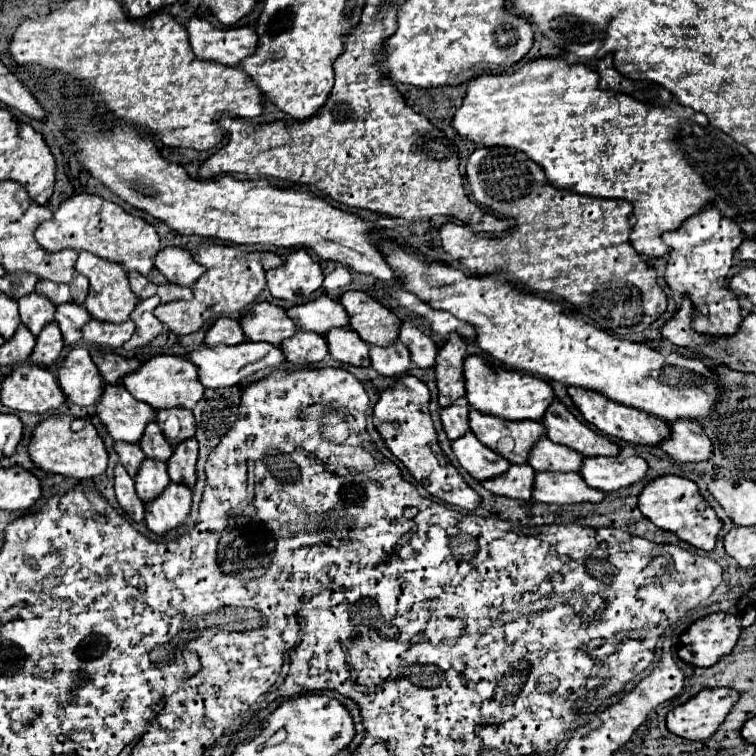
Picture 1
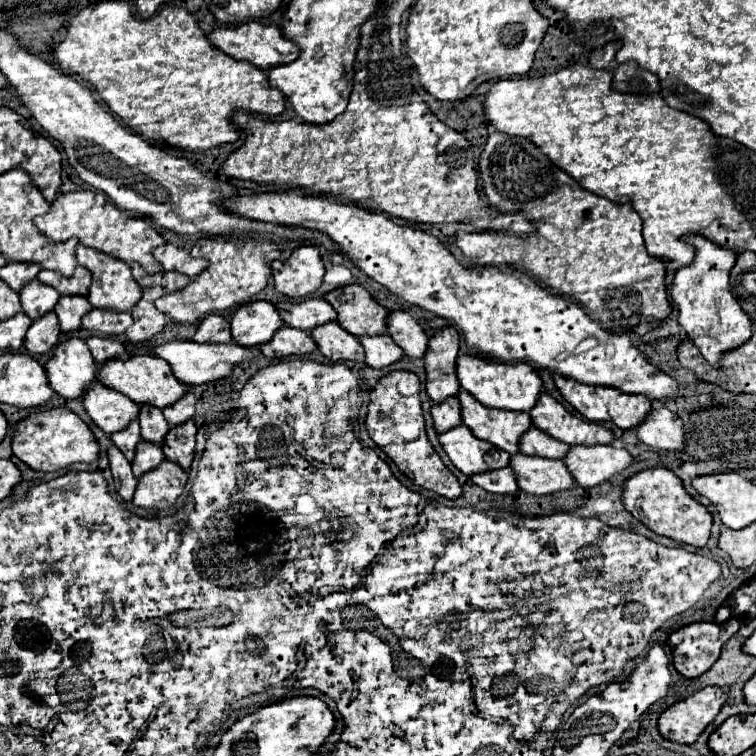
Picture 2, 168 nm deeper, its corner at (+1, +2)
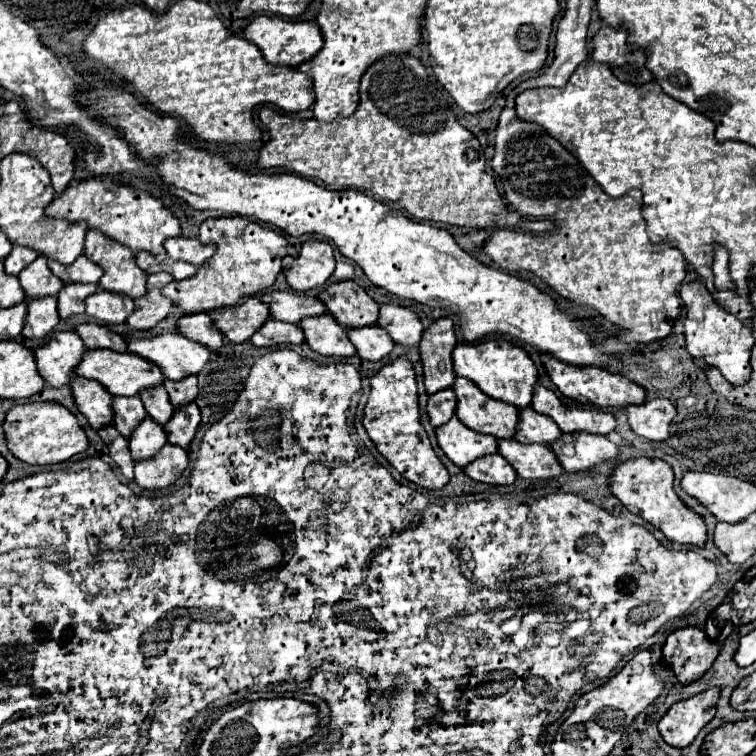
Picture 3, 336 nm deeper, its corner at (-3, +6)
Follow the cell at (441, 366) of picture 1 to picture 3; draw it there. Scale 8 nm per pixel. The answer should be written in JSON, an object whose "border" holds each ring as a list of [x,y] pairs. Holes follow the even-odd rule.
{"border":[[[450,318],[434,320],[422,334],[420,358],[424,366],[424,386],[428,394],[450,388],[456,374],[452,366],[452,350],[456,346],[454,324]]]}

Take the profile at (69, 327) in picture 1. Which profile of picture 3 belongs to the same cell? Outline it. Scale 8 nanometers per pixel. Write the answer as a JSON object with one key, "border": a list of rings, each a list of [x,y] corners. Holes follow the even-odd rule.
{"border":[[[64,284],[58,292],[58,316],[68,318],[84,312],[84,300],[96,290],[96,284]]]}

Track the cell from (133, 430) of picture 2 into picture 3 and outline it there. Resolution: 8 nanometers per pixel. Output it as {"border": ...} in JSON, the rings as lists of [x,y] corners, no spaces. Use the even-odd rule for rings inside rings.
{"border":[[[138,396],[134,398],[114,398],[112,402],[112,414],[114,414],[114,426],[124,436],[130,438],[132,430],[144,420],[146,412],[142,406],[142,400]]]}

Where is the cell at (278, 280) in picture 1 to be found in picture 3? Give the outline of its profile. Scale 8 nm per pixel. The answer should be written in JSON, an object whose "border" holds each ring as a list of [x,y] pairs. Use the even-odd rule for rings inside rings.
{"border":[[[308,240],[302,244],[298,258],[284,262],[284,274],[292,290],[306,292],[322,286],[334,272],[334,252],[328,242]]]}

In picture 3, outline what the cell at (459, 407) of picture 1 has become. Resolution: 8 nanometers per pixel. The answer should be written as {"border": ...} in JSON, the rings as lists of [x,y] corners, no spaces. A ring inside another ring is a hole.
{"border":[[[446,388],[446,390],[440,390],[440,392],[432,394],[428,398],[428,406],[426,406],[430,424],[434,428],[438,428],[444,422],[448,422],[454,416],[454,408],[456,408],[456,396],[454,396],[452,388]]]}

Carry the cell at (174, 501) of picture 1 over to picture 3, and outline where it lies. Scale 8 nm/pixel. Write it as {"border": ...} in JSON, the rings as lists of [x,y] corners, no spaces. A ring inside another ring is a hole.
{"border":[[[164,444],[164,448],[150,458],[134,460],[134,480],[140,488],[164,488],[176,482],[188,466],[188,452],[174,444]]]}

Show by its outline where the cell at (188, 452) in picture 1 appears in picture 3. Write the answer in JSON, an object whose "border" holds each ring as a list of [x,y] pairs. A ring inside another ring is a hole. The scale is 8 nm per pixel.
{"border":[[[196,402],[184,404],[184,408],[176,408],[174,416],[164,424],[164,432],[168,436],[168,442],[188,448],[194,434],[196,434],[198,424],[200,424],[200,410],[198,410]]]}

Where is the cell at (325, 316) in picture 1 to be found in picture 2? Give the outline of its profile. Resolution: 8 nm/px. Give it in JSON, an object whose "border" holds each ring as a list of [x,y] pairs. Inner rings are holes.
{"border":[[[304,298],[298,302],[286,300],[278,302],[276,310],[280,312],[280,318],[284,320],[286,326],[306,332],[320,324],[336,320],[336,310],[324,298]]]}

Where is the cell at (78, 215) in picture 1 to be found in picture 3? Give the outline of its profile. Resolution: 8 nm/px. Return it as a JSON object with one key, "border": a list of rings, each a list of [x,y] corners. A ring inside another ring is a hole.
{"border":[[[94,178],[80,184],[70,184],[60,196],[56,196],[46,208],[50,218],[64,218],[70,222],[88,222],[90,228],[104,232],[130,250],[148,250],[156,260],[166,258],[164,240],[180,234],[178,218],[164,206],[162,200],[150,196],[144,190],[134,190],[112,178]]]}

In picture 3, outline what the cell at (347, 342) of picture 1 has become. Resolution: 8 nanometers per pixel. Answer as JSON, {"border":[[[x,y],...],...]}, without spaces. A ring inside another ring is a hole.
{"border":[[[320,314],[320,316],[304,316],[302,322],[302,330],[306,336],[306,344],[322,354],[322,356],[354,356],[356,350],[352,346],[352,342],[348,340],[346,330],[332,320],[330,314]]]}

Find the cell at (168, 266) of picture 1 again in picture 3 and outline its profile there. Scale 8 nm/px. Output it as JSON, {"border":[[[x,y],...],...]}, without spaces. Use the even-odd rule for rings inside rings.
{"border":[[[184,236],[168,238],[164,242],[164,248],[172,260],[184,260],[194,266],[204,264],[216,250],[216,246],[212,242],[202,244],[198,238],[184,238]]]}

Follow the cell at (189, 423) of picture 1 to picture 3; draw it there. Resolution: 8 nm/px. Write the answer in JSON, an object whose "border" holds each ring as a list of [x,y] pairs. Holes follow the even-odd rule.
{"border":[[[186,376],[184,380],[180,382],[174,382],[174,380],[166,380],[164,382],[164,388],[170,396],[170,402],[174,408],[182,406],[182,404],[188,404],[192,402],[196,396],[198,396],[198,384],[196,384],[196,376]]]}

